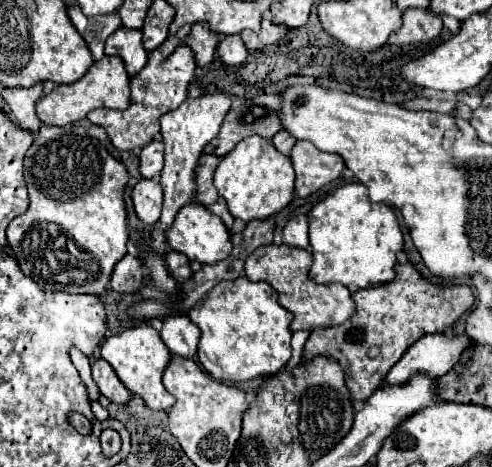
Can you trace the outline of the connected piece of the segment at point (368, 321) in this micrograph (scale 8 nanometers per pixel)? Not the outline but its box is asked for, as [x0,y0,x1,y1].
[302,263,474,401]

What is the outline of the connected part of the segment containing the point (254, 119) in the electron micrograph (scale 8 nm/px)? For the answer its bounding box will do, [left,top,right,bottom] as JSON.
[204,93,284,157]

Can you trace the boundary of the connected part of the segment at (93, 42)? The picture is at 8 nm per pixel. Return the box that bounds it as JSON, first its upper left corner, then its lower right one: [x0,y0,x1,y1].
[68,3,122,59]

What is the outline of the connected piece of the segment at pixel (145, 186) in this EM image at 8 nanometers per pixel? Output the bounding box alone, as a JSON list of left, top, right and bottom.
[132,179,162,223]

